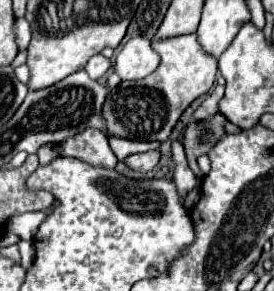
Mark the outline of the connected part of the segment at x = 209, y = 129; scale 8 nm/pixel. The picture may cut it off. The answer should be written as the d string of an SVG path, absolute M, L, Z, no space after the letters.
M215 114L215 118L201 124L195 124L195 122L189 124L185 132L185 154L193 174L199 172L197 158L201 154L207 154L215 146L215 142L225 134L223 126L225 126L225 118L221 118L221 114Z

